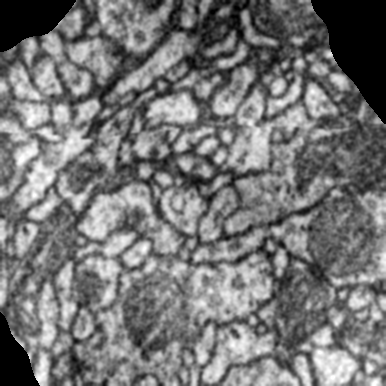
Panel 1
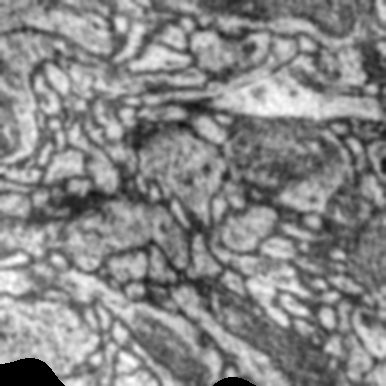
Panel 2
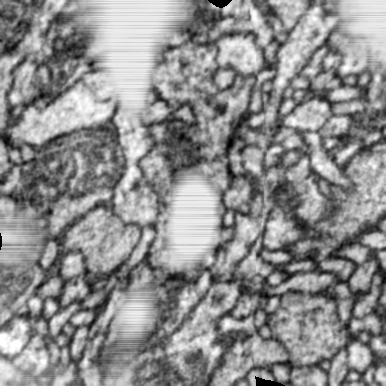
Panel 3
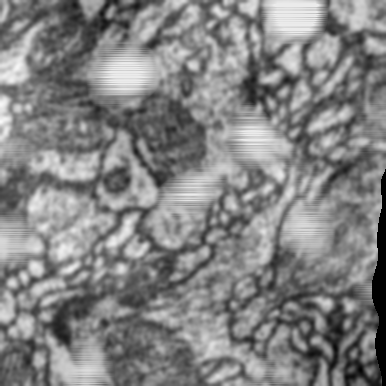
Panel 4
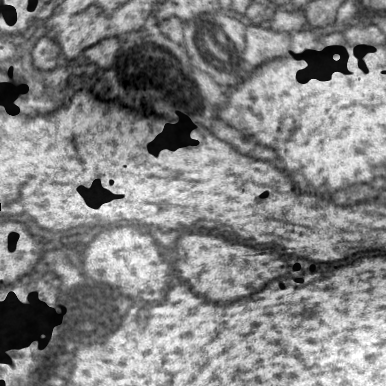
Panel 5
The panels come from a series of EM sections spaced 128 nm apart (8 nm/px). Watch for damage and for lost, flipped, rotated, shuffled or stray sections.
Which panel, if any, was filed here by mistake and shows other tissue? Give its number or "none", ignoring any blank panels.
5

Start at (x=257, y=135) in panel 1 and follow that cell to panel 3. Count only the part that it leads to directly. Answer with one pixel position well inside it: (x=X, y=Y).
(x=310, y=115)

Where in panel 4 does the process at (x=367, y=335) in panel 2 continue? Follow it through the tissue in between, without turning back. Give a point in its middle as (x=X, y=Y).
(x=5, y=313)

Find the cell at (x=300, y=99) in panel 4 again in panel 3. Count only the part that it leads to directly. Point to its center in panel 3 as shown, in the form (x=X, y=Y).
(x=313, y=69)

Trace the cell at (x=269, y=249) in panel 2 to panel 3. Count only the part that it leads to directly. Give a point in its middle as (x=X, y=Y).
(x=72, y=265)

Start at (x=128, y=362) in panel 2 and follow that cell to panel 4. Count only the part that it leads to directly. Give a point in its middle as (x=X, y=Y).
(x=228, y=370)

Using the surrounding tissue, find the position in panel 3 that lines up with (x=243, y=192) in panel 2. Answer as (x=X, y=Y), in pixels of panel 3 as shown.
(x=125, y=195)

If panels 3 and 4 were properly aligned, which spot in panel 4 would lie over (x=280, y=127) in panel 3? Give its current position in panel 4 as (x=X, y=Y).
(x=282, y=155)

